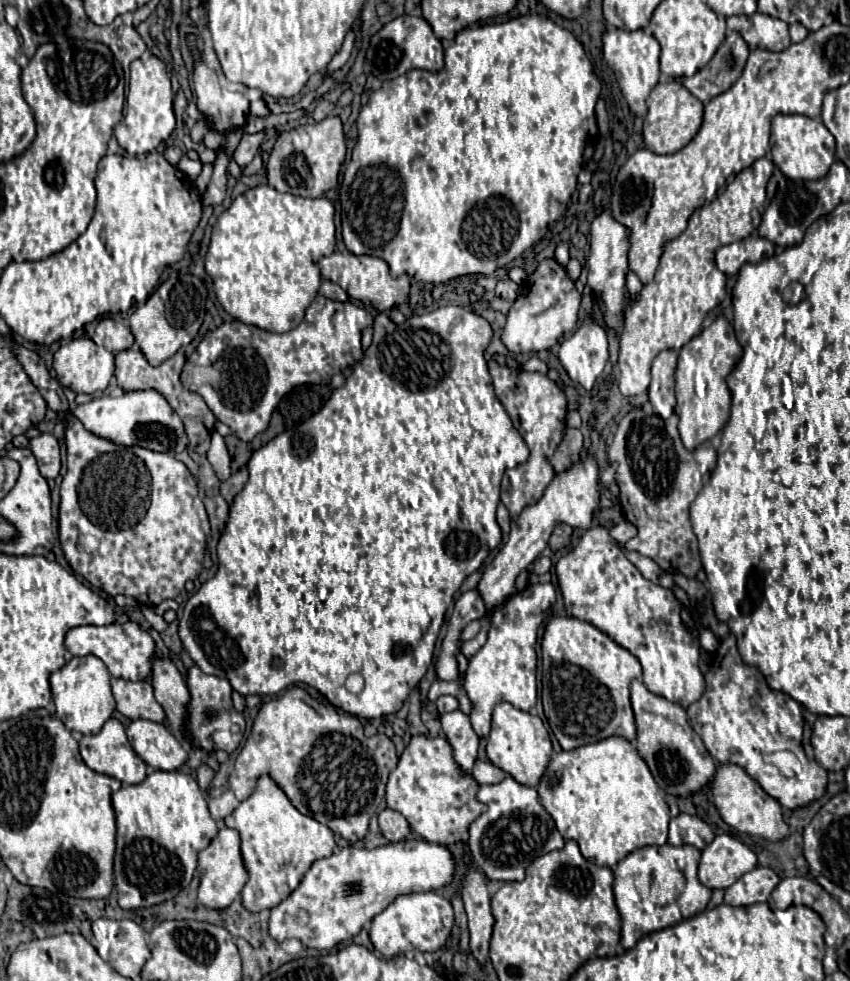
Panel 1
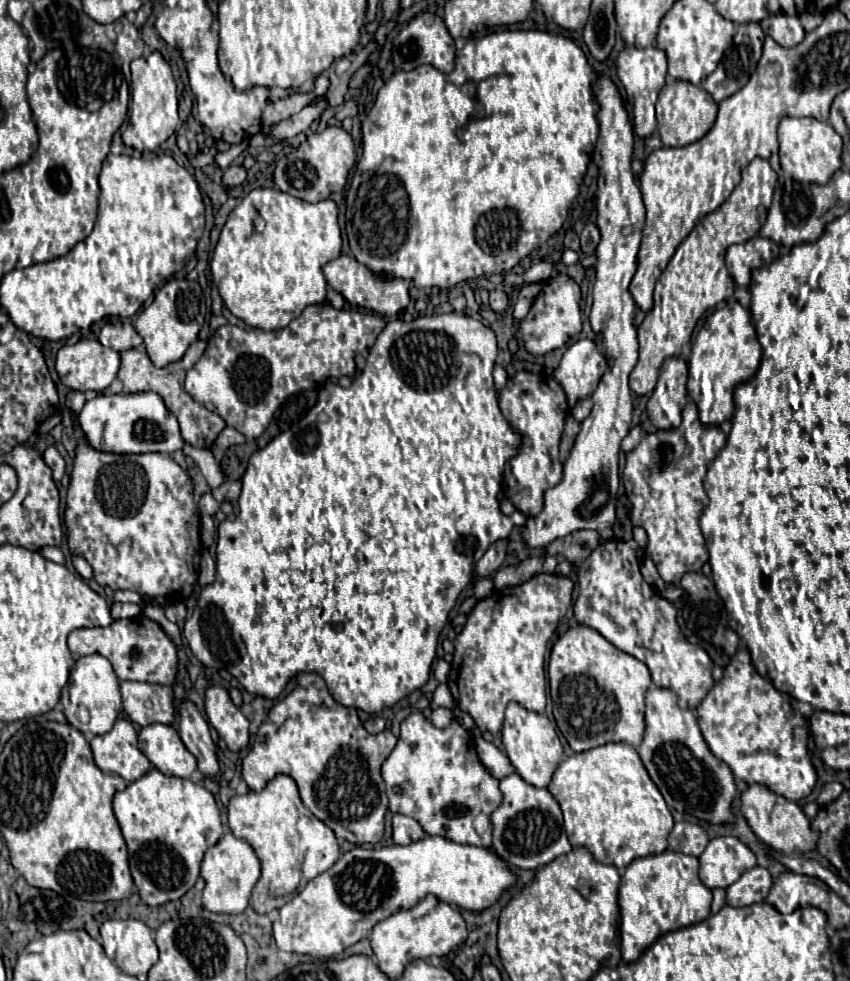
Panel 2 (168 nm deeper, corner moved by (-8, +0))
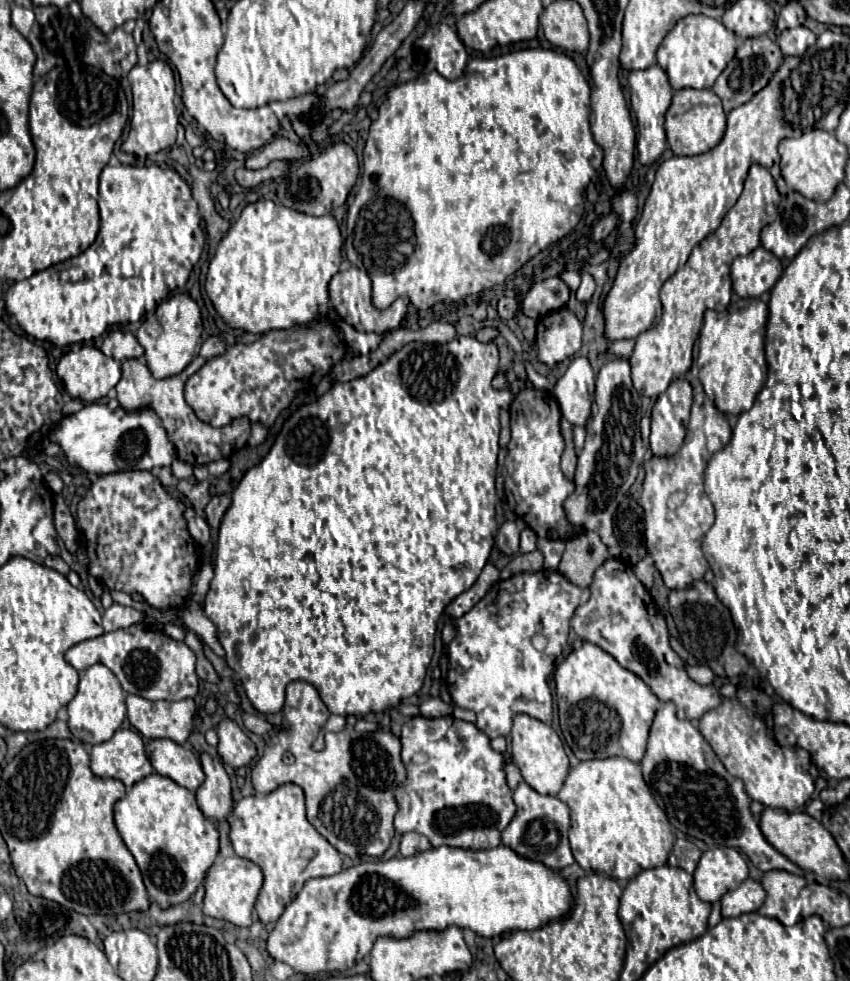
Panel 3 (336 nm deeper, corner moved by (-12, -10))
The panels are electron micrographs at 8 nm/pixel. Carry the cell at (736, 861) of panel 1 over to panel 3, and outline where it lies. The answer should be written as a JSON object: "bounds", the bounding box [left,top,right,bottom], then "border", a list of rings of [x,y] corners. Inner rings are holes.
{"bounds":[693,848,749,902],"border":[[[713,848],[703,852],[693,872],[693,886],[701,900],[717,902],[725,892],[747,880],[747,876],[749,866],[735,848]]]}

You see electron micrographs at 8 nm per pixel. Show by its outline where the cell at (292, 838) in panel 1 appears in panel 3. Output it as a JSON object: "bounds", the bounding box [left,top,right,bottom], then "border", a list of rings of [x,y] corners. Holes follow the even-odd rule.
{"bounds":[227,784,343,924],"border":[[[283,784],[265,796],[255,794],[239,800],[227,820],[231,824],[229,838],[235,854],[255,862],[263,870],[265,882],[255,902],[255,910],[263,924],[279,920],[287,904],[295,898],[303,872],[307,882],[309,878],[333,876],[343,870],[339,850],[319,836],[319,832],[309,824],[305,816],[303,790],[297,784]]]}

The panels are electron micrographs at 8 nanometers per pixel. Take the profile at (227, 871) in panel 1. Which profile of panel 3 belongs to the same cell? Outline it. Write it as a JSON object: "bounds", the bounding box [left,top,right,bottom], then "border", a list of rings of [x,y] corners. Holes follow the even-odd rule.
{"bounds":[205,856,263,926],"border":[[[231,856],[231,858],[219,858],[207,872],[205,878],[205,916],[227,920],[235,926],[251,926],[253,918],[253,904],[257,900],[257,894],[263,886],[263,872],[257,864],[253,864],[247,858]]]}

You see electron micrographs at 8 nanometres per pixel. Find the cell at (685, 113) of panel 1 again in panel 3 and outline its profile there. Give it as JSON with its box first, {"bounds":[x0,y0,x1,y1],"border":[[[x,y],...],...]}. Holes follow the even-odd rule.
{"bounds":[665,90,725,156],"border":[[[677,90],[665,114],[665,132],[667,144],[675,156],[695,156],[711,150],[725,132],[725,112],[719,96],[713,90]]]}

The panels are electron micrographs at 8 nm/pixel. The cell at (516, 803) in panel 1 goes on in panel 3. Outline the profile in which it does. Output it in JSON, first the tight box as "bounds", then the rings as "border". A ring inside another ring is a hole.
{"bounds":[501,782,573,870],"border":[[[521,782],[513,790],[513,802],[517,806],[515,818],[509,822],[509,826],[501,832],[501,840],[507,848],[517,852],[519,856],[527,860],[535,860],[545,864],[551,870],[561,870],[565,866],[571,866],[573,854],[567,840],[569,830],[569,808],[555,796],[543,796],[537,794],[529,784]]]}

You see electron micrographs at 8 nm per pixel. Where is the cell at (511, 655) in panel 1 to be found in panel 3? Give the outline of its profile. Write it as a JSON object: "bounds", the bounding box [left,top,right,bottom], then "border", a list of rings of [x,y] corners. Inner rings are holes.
{"bounds":[447,570,589,738],"border":[[[541,570],[535,574],[517,574],[505,582],[497,582],[461,620],[455,620],[457,636],[449,644],[449,672],[447,690],[459,708],[477,714],[477,728],[489,738],[507,736],[511,732],[513,716],[523,712],[541,722],[553,718],[553,696],[549,680],[555,670],[555,658],[563,652],[569,634],[569,622],[577,606],[585,604],[589,588],[571,584],[563,574]]]}

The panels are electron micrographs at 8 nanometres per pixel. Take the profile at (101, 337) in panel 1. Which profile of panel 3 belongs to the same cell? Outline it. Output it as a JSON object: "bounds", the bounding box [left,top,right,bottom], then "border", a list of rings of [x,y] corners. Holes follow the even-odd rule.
{"bounds":[100,330,145,362],"border":[[[129,330],[110,331],[100,350],[117,362],[123,362],[127,358],[141,358],[145,352],[143,346],[137,342],[137,338]]]}

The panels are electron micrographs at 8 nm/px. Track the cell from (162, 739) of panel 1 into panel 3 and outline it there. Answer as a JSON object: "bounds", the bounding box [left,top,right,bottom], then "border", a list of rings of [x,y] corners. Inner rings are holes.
{"bounds":[147,740,205,792],"border":[[[151,740],[147,744],[147,752],[155,772],[161,776],[171,778],[191,792],[203,784],[205,774],[201,770],[197,754],[191,748],[181,746],[173,740]]]}

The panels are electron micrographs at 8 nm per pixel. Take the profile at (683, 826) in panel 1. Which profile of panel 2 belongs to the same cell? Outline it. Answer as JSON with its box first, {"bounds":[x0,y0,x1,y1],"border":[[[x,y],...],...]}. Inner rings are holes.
{"bounds":[669,822,709,856],"border":[[[677,822],[669,834],[669,850],[691,856],[699,856],[705,850],[707,842],[709,842],[707,832],[691,822]]]}

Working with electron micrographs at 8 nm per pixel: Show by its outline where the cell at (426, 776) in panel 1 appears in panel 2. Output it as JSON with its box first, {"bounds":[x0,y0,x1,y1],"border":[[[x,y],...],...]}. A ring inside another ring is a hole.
{"bounds":[381,712,503,846],"border":[[[413,712],[401,722],[401,734],[397,740],[397,746],[389,754],[389,758],[381,766],[381,776],[387,788],[389,798],[389,810],[395,814],[405,814],[415,818],[421,828],[431,836],[443,836],[459,844],[473,844],[473,846],[491,846],[491,832],[479,834],[473,828],[473,820],[479,814],[491,816],[491,812],[501,804],[503,794],[499,790],[499,780],[489,774],[489,770],[481,764],[473,736],[457,722],[451,720],[449,726],[437,728],[431,724],[431,720],[423,712]]]}

